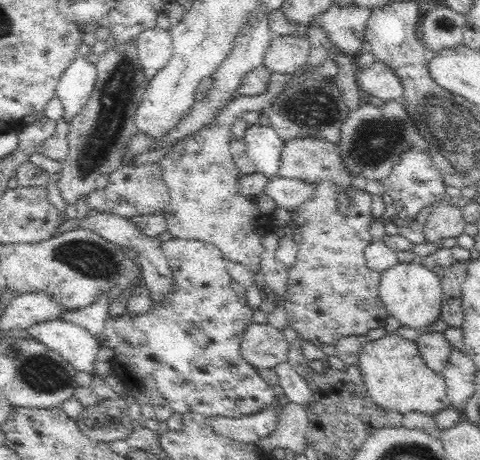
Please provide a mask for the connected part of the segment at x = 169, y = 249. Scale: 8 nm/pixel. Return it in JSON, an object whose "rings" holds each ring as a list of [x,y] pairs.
{"rings":[[[173,238],[163,242],[161,246],[164,258],[167,260],[171,275],[173,276],[173,293],[162,299],[162,302],[157,307],[150,307],[147,312],[130,315],[125,310],[119,316],[113,316],[110,312],[107,313],[107,319],[104,322],[104,328],[97,338],[100,346],[111,348],[114,352],[111,362],[113,364],[114,375],[121,380],[127,390],[139,391],[147,398],[151,406],[155,405],[160,409],[167,409],[170,413],[187,414],[195,413],[203,416],[225,416],[227,418],[239,418],[242,416],[251,416],[265,410],[275,401],[275,392],[272,386],[267,384],[259,375],[258,369],[242,356],[241,343],[243,341],[243,332],[249,325],[253,323],[252,308],[243,306],[239,300],[239,295],[230,288],[232,278],[226,270],[226,259],[223,254],[209,242],[201,240],[184,240]]]}

